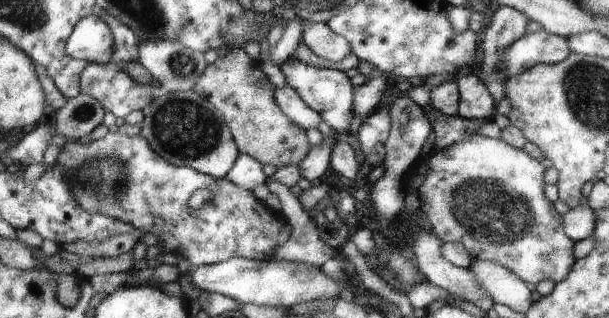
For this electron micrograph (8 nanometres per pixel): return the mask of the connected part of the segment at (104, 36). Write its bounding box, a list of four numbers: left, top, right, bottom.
[66,16,115,65]

